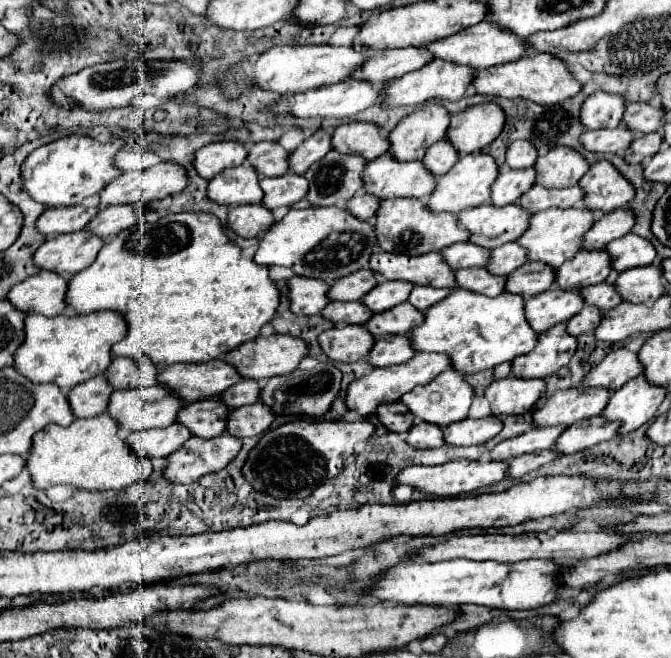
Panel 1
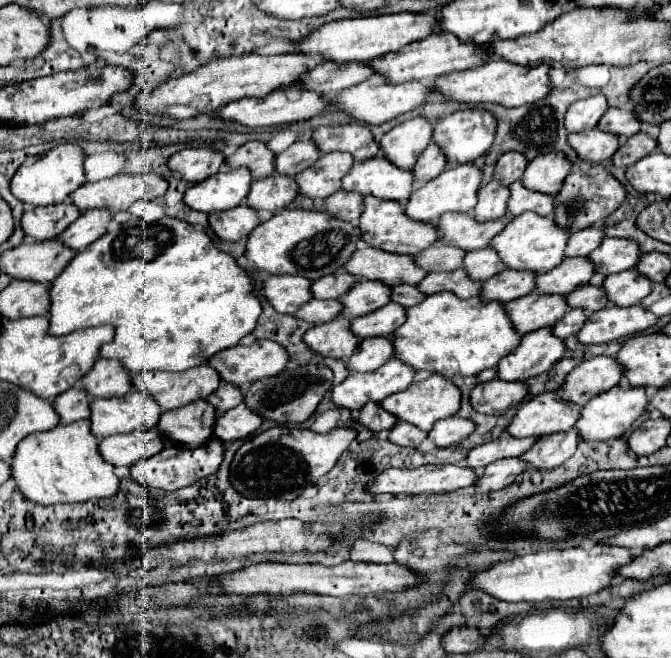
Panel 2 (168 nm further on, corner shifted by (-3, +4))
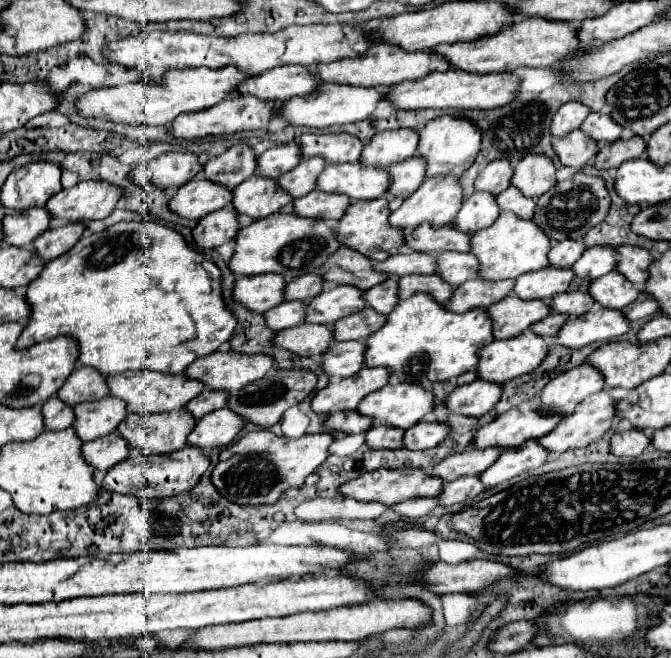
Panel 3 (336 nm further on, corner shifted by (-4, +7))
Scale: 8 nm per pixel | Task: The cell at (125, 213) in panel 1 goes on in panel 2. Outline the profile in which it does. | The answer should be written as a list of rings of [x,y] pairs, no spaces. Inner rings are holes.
[[[105,208],[87,210],[75,222],[71,222],[69,228],[65,232],[61,232],[61,236],[57,236],[57,240],[63,242],[63,246],[79,252],[85,246],[89,246],[91,242],[95,242],[99,236],[103,236],[107,232],[109,222],[111,222],[109,210],[105,210]]]

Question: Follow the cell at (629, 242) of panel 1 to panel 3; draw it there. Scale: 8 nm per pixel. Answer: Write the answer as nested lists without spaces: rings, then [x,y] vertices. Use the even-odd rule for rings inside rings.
[[[610,245],[590,247],[584,251],[584,255],[572,265],[572,271],[582,279],[596,279],[616,269],[618,253]]]

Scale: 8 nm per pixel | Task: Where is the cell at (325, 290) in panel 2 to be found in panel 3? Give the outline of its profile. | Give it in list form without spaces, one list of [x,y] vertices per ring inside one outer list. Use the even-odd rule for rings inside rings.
[[[318,273],[304,275],[300,279],[294,279],[288,283],[286,299],[300,299],[300,301],[310,301],[318,293],[324,291],[324,277]]]

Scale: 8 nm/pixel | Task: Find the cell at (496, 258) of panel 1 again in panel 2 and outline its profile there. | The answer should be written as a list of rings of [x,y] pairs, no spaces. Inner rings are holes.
[[[483,248],[483,250],[475,250],[475,252],[467,252],[465,254],[465,258],[463,258],[463,270],[473,280],[483,282],[483,280],[491,278],[493,274],[499,274],[499,270],[505,270],[505,266],[499,260],[499,256],[497,256],[495,250]]]

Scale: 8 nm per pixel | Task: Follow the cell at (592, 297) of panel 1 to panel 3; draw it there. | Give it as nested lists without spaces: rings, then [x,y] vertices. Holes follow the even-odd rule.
[[[574,291],[574,293],[560,293],[554,295],[552,299],[552,309],[556,313],[566,313],[566,315],[582,315],[588,313],[594,305],[594,299],[590,297],[590,293],[582,293],[582,291]]]

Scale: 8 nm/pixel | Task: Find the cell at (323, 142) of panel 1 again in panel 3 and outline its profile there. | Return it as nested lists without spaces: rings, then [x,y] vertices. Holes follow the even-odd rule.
[[[286,143],[286,145],[276,145],[268,151],[264,151],[258,157],[258,167],[264,171],[266,177],[280,177],[288,171],[292,171],[294,167],[298,167],[298,163],[302,161],[302,151],[298,147],[298,143]]]

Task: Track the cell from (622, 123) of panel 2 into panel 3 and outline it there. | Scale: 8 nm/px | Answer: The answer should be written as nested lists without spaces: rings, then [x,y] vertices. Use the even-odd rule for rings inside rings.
[[[590,113],[580,129],[594,141],[616,141],[622,133],[622,127],[608,113]]]

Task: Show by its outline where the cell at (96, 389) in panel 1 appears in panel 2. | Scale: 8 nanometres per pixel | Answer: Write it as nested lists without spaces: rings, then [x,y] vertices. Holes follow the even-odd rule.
[[[71,388],[53,400],[53,408],[59,416],[59,424],[71,424],[77,420],[85,420],[89,416],[89,398],[85,390]]]

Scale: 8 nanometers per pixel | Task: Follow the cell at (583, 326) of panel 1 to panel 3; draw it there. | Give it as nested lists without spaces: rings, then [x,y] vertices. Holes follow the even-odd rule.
[[[552,313],[548,315],[548,319],[542,319],[540,323],[532,325],[530,329],[542,337],[556,337],[556,333],[560,331],[560,327],[568,321],[568,315],[562,315],[562,313]]]

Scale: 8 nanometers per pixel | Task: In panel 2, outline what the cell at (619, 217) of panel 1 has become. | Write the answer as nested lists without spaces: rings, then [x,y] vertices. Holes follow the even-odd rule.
[[[595,226],[595,228],[585,228],[581,232],[575,232],[569,236],[569,242],[567,242],[567,254],[565,256],[583,256],[587,258],[603,240],[603,230],[601,226]]]

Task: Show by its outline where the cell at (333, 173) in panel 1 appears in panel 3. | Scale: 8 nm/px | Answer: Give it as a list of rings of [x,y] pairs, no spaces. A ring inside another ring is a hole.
[[[308,157],[292,169],[290,173],[278,177],[280,187],[284,187],[292,197],[304,197],[312,189],[318,187],[318,175],[326,169],[326,161],[322,157]]]

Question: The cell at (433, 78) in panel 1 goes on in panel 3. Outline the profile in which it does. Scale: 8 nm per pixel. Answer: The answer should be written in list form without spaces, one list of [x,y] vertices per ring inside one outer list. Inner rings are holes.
[[[324,83],[320,89],[302,95],[292,97],[280,105],[280,115],[290,121],[290,125],[304,125],[312,129],[324,129],[330,125],[342,125],[342,123],[356,123],[370,119],[376,105],[386,99],[382,91],[376,87],[348,87],[340,83]]]

